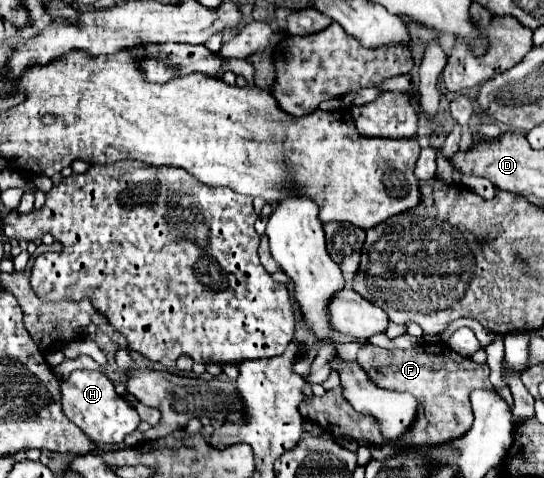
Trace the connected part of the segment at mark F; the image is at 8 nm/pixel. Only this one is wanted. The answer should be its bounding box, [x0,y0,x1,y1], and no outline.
[359,343,491,445]

